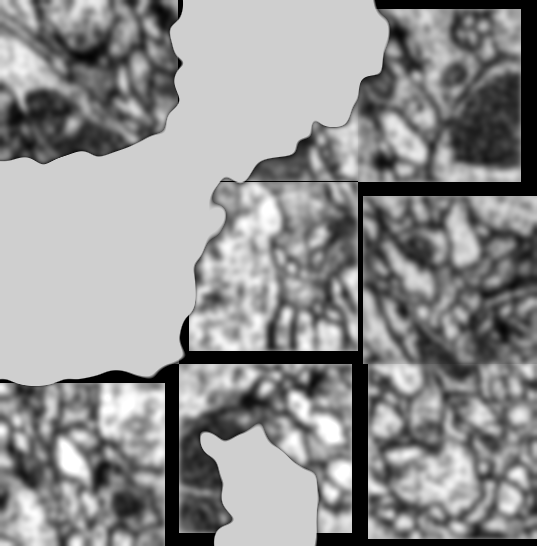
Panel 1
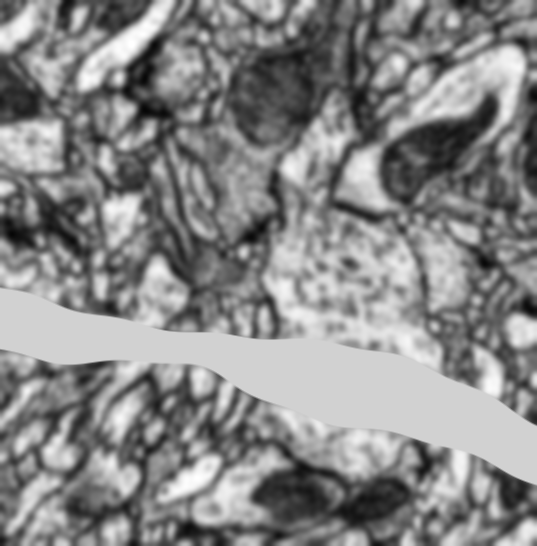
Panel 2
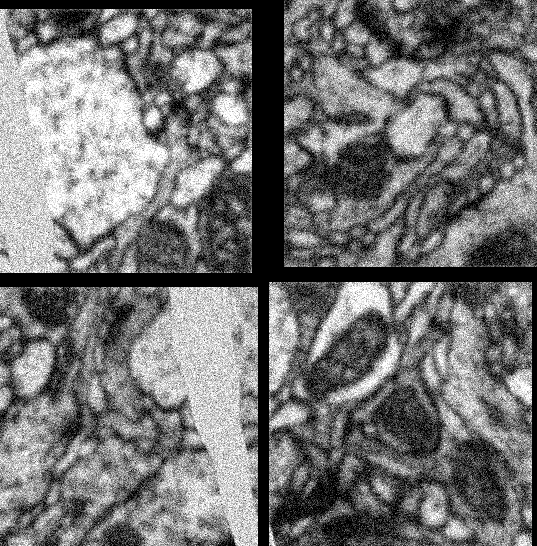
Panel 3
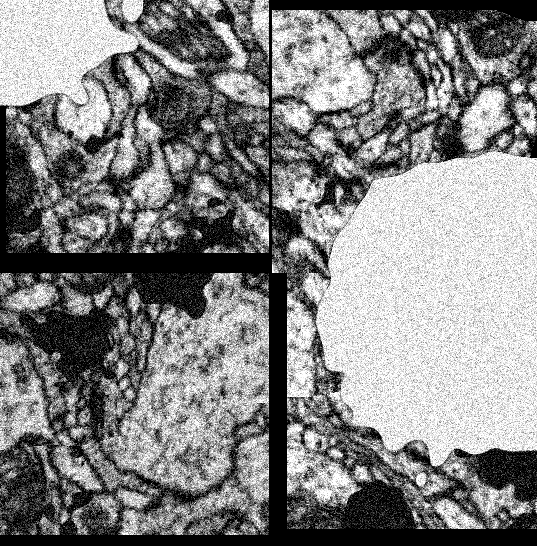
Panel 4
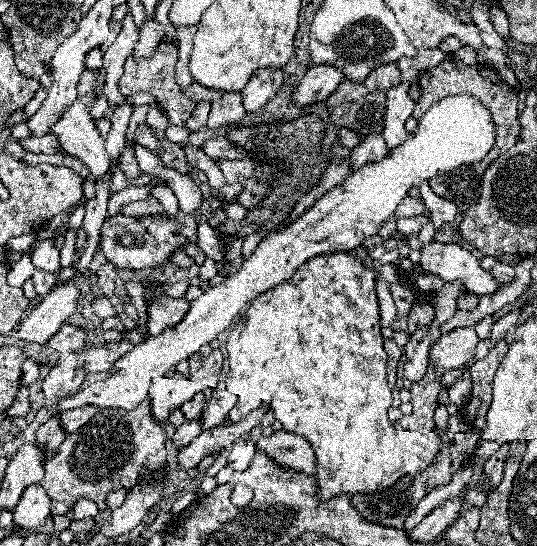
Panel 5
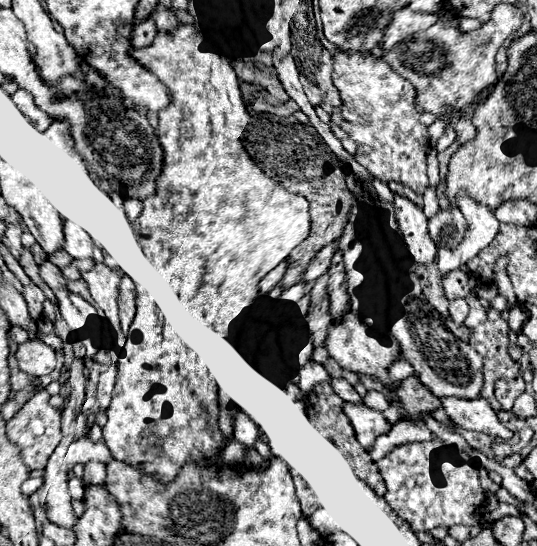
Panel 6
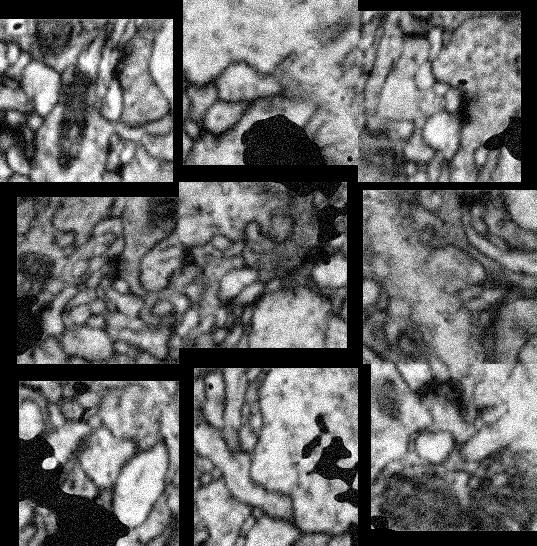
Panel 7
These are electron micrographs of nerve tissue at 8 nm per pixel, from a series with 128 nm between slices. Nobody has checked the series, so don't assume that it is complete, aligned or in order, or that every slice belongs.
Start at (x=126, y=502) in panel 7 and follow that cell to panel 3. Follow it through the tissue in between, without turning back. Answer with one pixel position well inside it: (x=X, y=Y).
(x=410, y=131)

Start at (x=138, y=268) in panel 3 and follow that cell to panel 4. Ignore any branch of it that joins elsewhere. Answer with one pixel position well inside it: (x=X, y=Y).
(x=86, y=518)

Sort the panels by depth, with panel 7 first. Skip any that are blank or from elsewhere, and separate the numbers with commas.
7, 3, 4, 5, 2, 1, 6

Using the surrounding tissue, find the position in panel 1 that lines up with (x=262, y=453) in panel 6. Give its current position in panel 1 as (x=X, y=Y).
(x=274, y=392)

